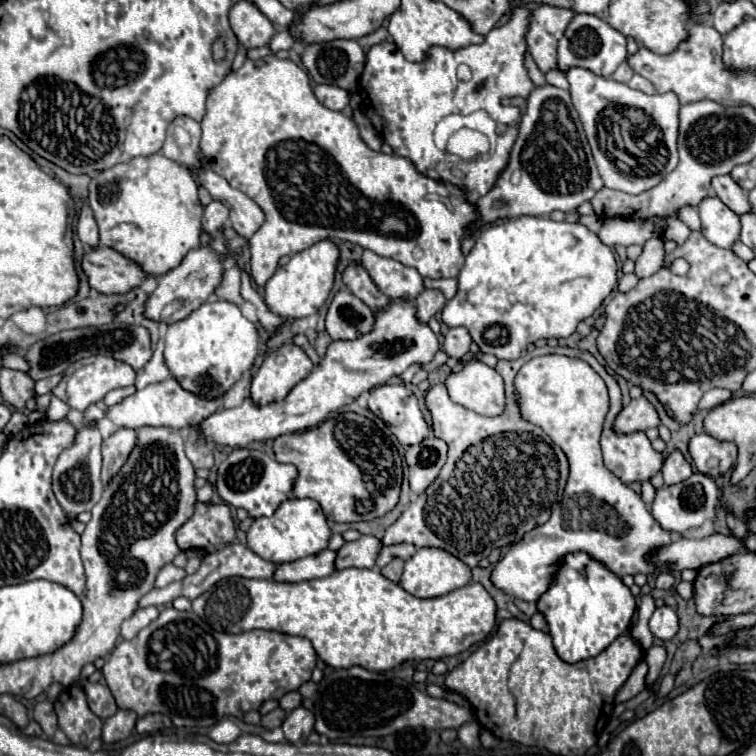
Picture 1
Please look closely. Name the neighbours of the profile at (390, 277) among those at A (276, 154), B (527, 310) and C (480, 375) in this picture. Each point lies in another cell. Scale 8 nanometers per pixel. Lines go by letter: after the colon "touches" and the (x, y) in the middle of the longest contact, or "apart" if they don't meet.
A: touches (395, 259)
B: apart
C: apart

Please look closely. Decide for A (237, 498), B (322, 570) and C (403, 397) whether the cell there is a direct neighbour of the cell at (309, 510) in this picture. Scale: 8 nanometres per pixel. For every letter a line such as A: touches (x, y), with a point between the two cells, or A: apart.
A: touches (274, 510)
B: touches (303, 557)
C: apart

